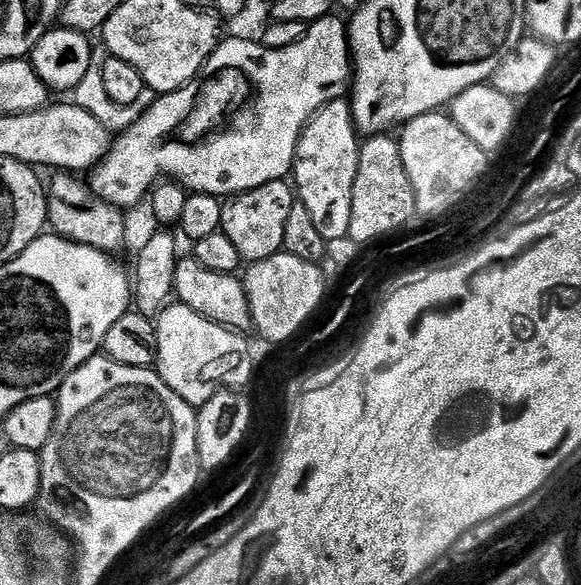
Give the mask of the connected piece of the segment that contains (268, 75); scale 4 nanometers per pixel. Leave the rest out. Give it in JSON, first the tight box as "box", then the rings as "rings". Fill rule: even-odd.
{"box":[103,16,354,208],"rings":[[[329,16],[311,23],[308,27],[308,34],[302,36],[302,40],[298,40],[298,44],[292,44],[290,48],[270,48],[265,46],[263,41],[256,40],[251,42],[248,38],[230,38],[227,37],[219,46],[219,48],[208,58],[208,63],[202,71],[203,77],[199,81],[192,81],[188,86],[181,90],[170,92],[169,94],[161,94],[155,99],[152,106],[145,113],[145,121],[152,122],[155,118],[161,118],[162,121],[157,124],[156,130],[164,138],[155,138],[152,134],[144,134],[132,147],[128,150],[128,159],[120,166],[120,171],[116,174],[116,179],[112,182],[112,190],[105,189],[103,191],[104,198],[108,202],[113,202],[121,208],[135,208],[143,200],[151,195],[154,187],[161,180],[175,180],[181,186],[187,188],[189,191],[198,194],[210,194],[215,196],[235,196],[237,194],[244,194],[248,190],[258,188],[267,182],[278,182],[287,179],[293,173],[296,165],[296,149],[300,144],[300,136],[304,132],[304,127],[311,122],[312,117],[322,109],[327,102],[333,102],[336,98],[345,97],[346,91],[349,89],[350,83],[354,78],[354,62],[350,57],[350,30],[344,22],[337,16]],[[172,130],[176,134],[188,133],[192,137],[192,159],[188,162],[188,167],[183,170],[180,167],[180,150],[176,146],[172,146],[172,142],[168,137],[171,136]]]}

